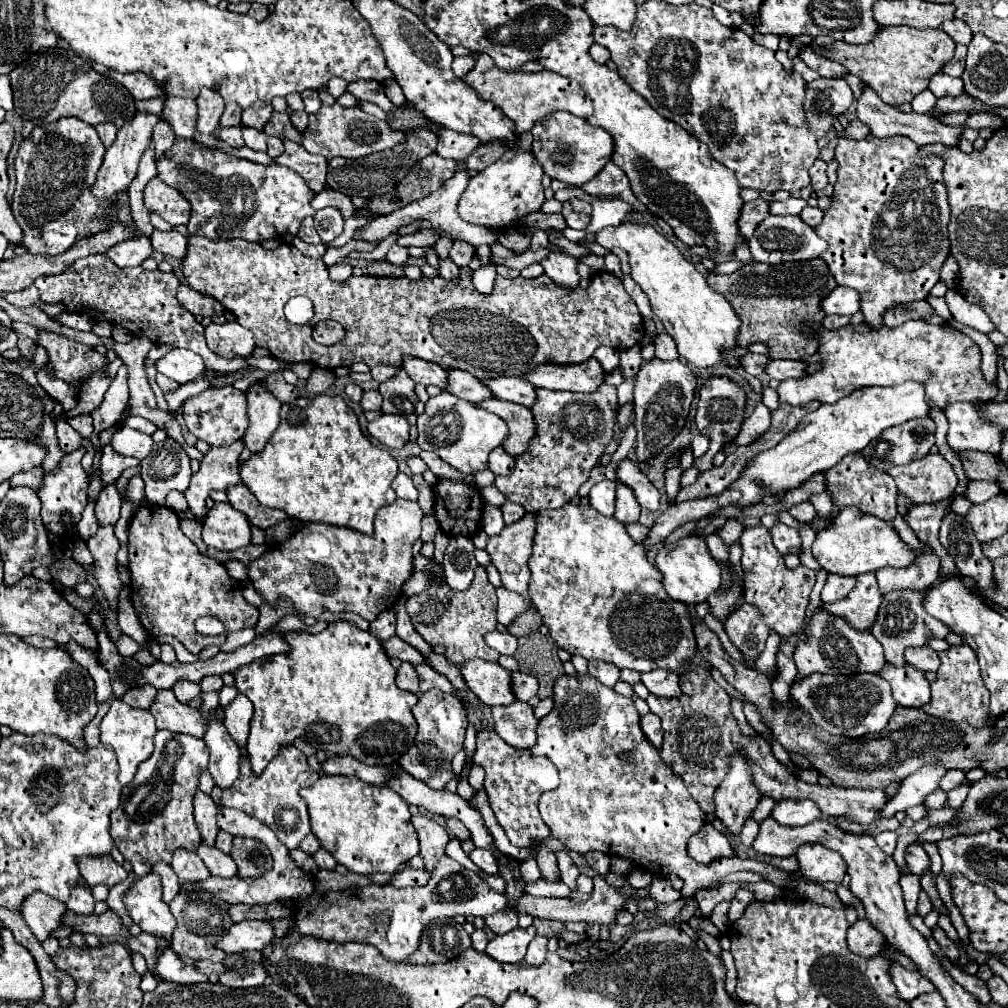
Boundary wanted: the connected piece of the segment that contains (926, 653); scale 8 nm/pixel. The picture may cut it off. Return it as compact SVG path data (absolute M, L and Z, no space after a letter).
M929 646L919 648L907 648L905 658L911 666L915 666L921 672L937 672L939 670L939 656Z

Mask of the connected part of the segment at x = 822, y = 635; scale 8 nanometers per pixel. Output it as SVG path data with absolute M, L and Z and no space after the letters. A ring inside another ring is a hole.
M819 606L815 610L809 624L805 626L805 638L801 640L801 644L797 644L793 660L799 670L795 682L799 682L801 678L805 678L811 672L847 674L847 676L855 674L855 672L877 674L885 662L883 648L873 638L871 632L859 632L859 630L851 628L851 624L847 624L847 620L843 620L843 616L831 616L831 612L827 612L823 606Z

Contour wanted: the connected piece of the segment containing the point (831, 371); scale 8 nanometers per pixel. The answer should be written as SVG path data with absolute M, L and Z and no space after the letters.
M911 320L897 328L881 326L881 330L871 330L867 324L843 326L835 332L821 330L817 352L821 354L821 370L803 380L783 380L777 388L781 403L803 406L817 400L833 404L863 386L893 386L905 380L923 382L929 406L939 408L945 408L955 400L989 402L997 394L997 386L985 382L979 370L979 346L945 324L933 326L923 320Z

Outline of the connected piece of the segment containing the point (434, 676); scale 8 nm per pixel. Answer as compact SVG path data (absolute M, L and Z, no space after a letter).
M425 664L415 666L415 670L417 670L417 674L419 674L419 692L427 692L427 690L431 690L431 688L439 688L439 690L443 690L443 692L447 692L447 694L455 694L457 698L461 698L461 694L459 694L459 692L455 690L455 686L447 680L447 676L431 670L431 668L425 666Z

